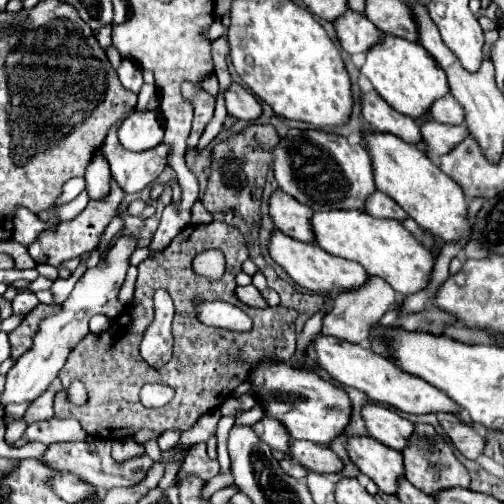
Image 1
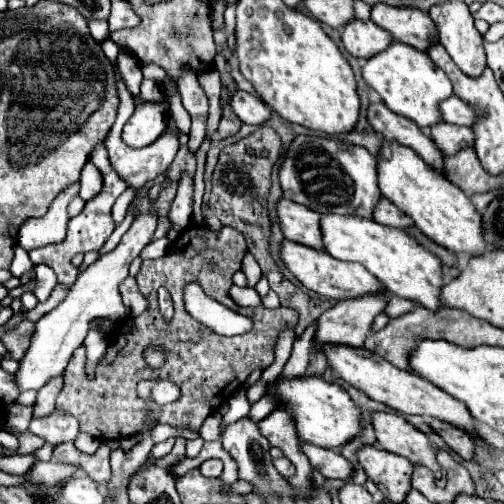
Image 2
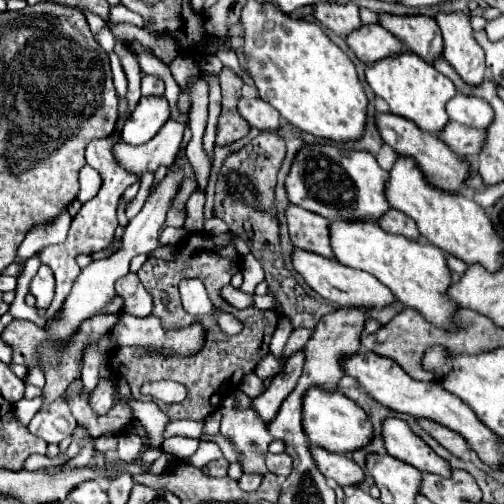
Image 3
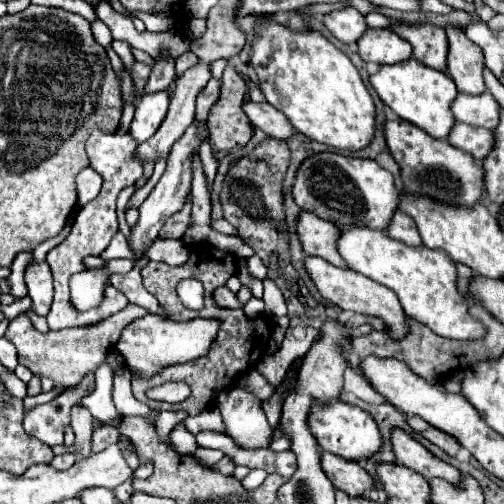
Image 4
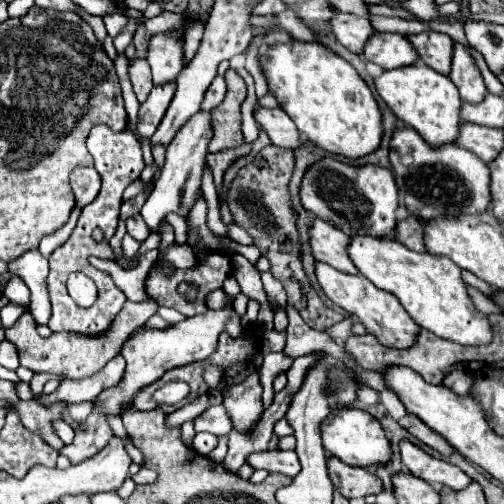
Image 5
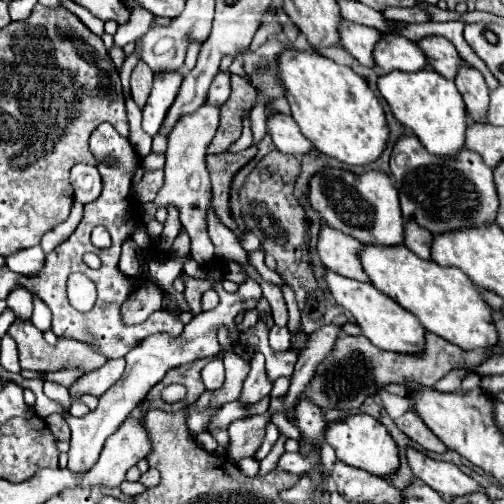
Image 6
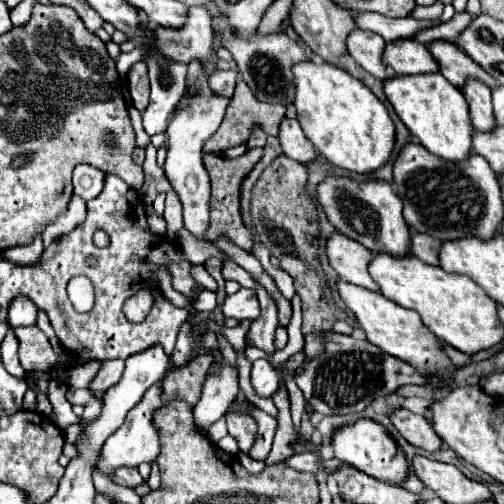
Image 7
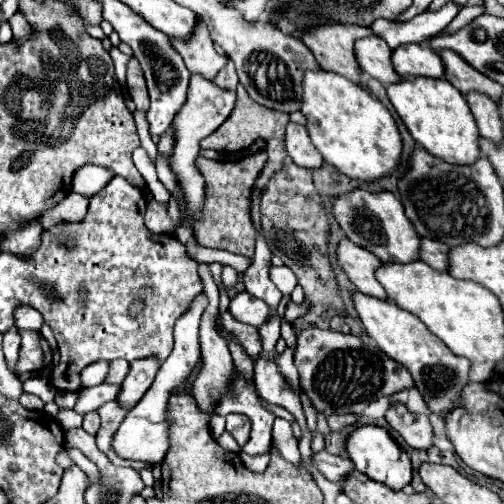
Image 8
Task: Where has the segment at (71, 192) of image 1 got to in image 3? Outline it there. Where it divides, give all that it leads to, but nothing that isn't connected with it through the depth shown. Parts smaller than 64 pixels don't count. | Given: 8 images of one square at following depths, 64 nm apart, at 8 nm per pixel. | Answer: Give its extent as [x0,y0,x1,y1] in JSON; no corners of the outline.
[16,212,72,262]

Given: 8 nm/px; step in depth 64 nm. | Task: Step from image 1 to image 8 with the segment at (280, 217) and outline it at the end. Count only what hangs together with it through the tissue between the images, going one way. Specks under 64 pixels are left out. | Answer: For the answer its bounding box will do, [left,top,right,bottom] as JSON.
[336,238,386,298]

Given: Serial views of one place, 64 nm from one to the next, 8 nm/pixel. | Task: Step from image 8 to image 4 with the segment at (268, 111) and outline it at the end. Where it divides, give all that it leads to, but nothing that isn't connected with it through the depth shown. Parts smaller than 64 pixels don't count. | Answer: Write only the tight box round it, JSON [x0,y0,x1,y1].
[208,66,250,152]

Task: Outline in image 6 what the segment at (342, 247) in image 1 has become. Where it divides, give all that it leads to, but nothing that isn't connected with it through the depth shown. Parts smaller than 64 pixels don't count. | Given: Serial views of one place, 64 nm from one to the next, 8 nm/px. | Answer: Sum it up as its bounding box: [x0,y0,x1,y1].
[358,244,498,350]

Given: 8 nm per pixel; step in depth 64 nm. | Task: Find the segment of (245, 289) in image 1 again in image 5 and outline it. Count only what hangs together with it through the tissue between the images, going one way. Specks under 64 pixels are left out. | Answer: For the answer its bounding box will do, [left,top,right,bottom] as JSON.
[208,288,228,310]

